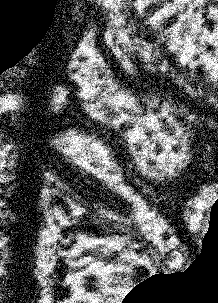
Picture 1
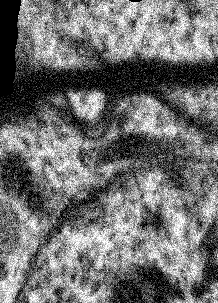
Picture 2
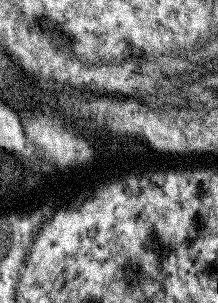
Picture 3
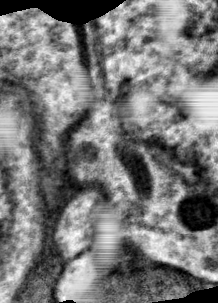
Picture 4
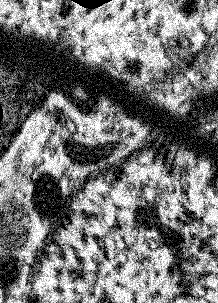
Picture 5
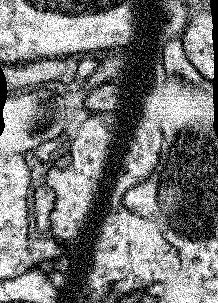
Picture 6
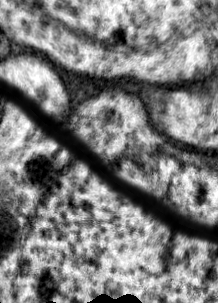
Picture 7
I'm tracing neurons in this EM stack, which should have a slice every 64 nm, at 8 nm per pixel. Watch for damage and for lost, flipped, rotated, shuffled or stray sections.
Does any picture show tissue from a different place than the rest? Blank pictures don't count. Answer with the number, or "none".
6

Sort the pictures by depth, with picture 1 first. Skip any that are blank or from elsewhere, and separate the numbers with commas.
1, 2, 3, 4, 5, 7

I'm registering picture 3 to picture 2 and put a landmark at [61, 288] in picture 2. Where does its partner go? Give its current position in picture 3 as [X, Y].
[63, 272]

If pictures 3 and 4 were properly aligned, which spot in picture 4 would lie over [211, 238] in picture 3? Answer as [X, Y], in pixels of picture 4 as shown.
[199, 10]

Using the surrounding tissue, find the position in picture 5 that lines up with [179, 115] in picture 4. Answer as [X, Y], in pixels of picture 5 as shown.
[140, 209]

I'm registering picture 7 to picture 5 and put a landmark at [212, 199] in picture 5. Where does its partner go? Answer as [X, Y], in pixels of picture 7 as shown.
[197, 207]

